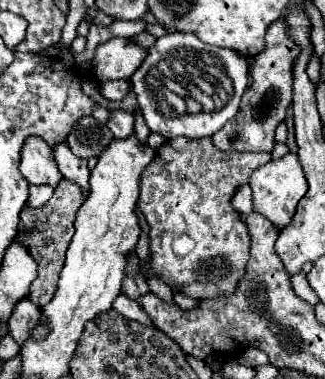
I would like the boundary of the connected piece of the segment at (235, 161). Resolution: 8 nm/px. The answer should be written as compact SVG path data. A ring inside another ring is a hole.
M176 137L166 141L160 149L156 149L156 157L142 173L138 199L138 207L150 225L150 271L158 275L168 287L176 287L180 293L196 301L230 295L236 289L238 279L244 277L244 267L250 249L246 225L238 219L236 209L230 201L236 189L248 183L252 171L260 165L266 165L270 159L270 153L222 153L212 145L210 137Z

